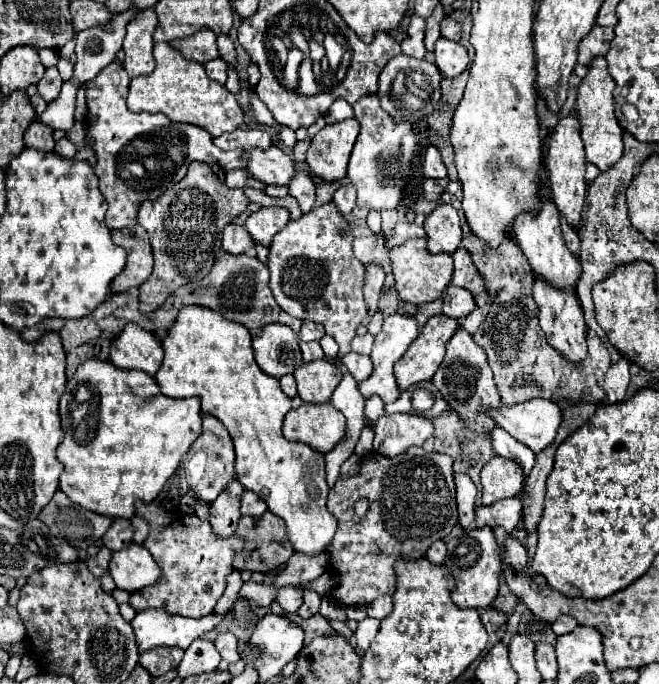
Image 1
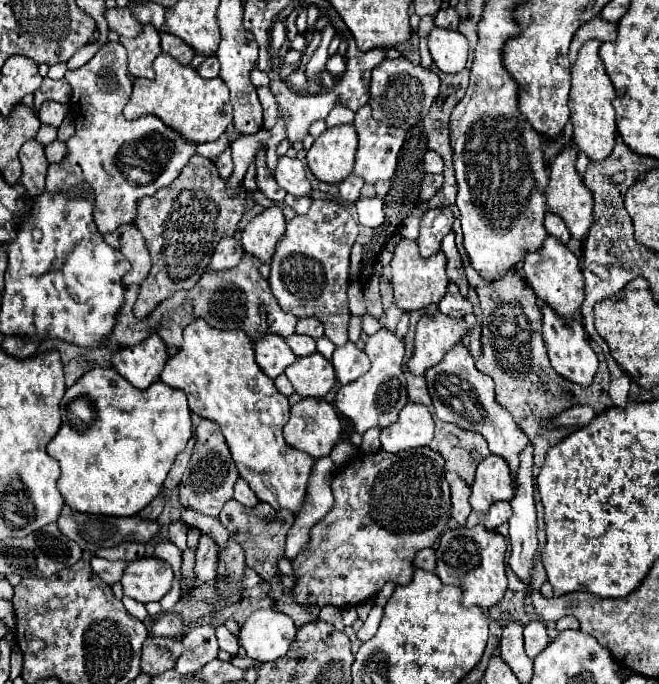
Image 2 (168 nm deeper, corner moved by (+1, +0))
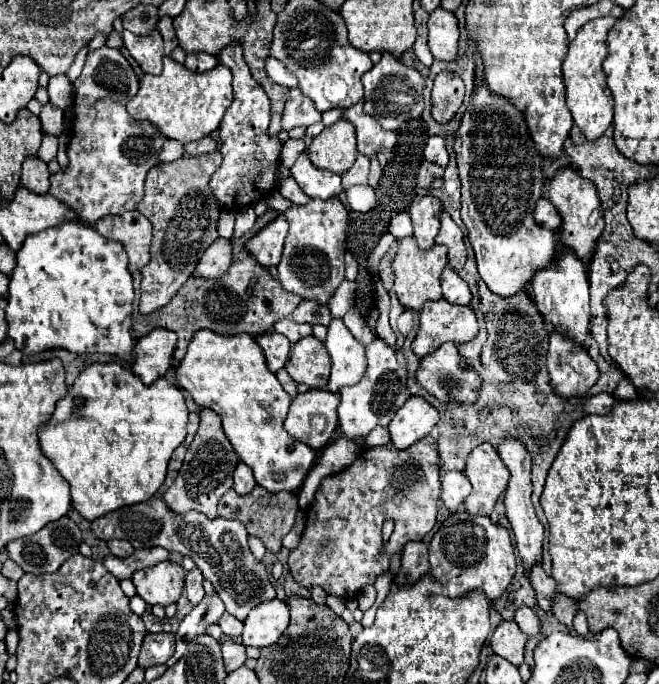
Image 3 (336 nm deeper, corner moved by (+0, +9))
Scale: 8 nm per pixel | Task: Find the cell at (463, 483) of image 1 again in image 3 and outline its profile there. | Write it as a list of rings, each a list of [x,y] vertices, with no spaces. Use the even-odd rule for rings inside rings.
[[[458,470],[444,472],[440,482],[442,482],[442,494],[440,494],[442,502],[450,512],[456,512],[462,500],[470,494],[470,482],[466,480],[464,472],[458,472]]]

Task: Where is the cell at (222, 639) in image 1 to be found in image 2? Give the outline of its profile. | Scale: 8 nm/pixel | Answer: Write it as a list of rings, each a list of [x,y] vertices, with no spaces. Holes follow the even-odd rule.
[[[223,625],[217,627],[217,641],[219,641],[219,647],[223,651],[227,651],[227,653],[231,653],[235,657],[235,653],[237,653],[237,639],[235,639],[235,635],[231,635],[227,631],[227,627],[223,627]]]

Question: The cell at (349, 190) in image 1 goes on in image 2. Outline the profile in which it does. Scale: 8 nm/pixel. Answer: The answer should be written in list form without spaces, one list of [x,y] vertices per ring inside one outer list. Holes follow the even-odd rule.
[[[349,175],[345,181],[339,183],[339,193],[341,193],[341,199],[345,203],[355,203],[357,197],[359,197],[359,191],[363,187],[363,179],[357,177],[357,175]]]

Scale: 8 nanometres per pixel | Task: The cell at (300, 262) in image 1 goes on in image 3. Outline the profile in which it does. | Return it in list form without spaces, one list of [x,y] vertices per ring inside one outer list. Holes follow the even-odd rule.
[[[340,198],[310,200],[306,206],[290,206],[284,212],[290,224],[282,260],[278,264],[278,280],[288,292],[296,292],[300,298],[318,300],[328,304],[334,290],[344,280],[344,252],[346,252],[346,230],[348,212]]]

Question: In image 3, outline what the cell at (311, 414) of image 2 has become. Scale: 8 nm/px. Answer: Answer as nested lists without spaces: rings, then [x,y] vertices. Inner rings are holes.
[[[308,390],[292,400],[284,428],[314,450],[326,446],[338,426],[340,396],[328,390]]]

